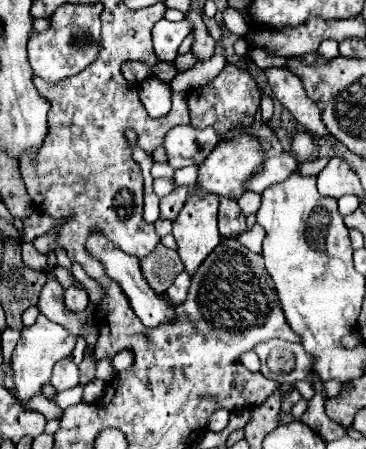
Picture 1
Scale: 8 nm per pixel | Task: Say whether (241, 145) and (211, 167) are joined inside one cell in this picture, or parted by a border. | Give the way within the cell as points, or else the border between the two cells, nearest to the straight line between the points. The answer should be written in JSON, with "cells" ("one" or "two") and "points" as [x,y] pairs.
{"cells":"one","points":[[233,158]]}

